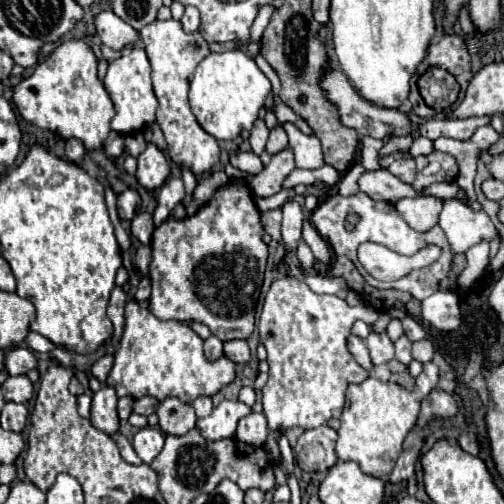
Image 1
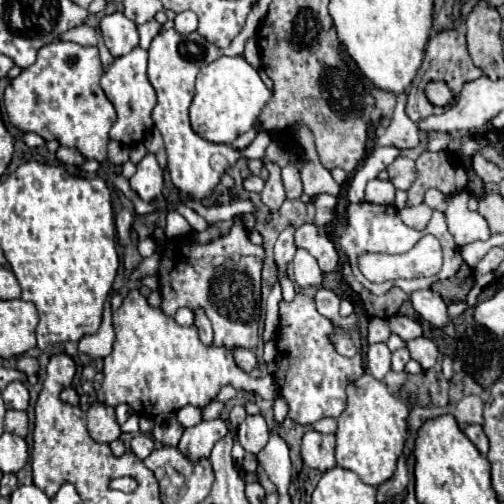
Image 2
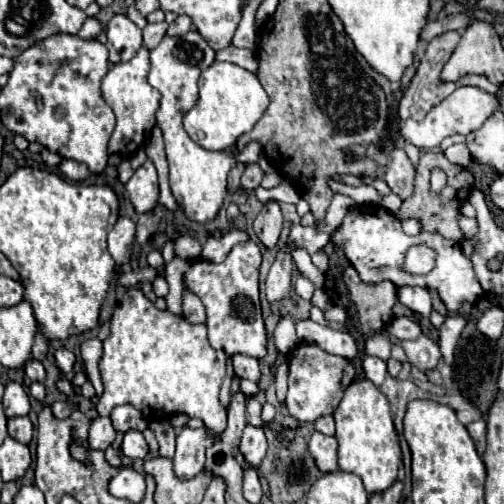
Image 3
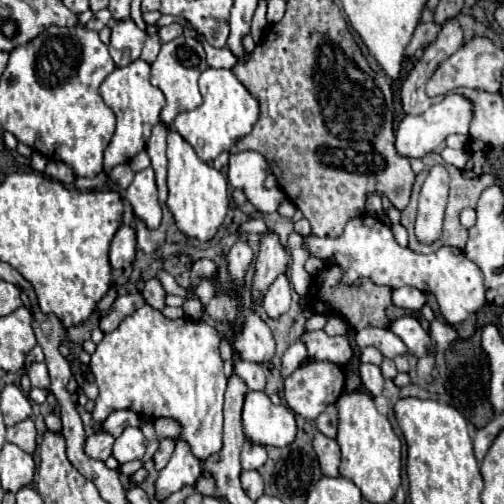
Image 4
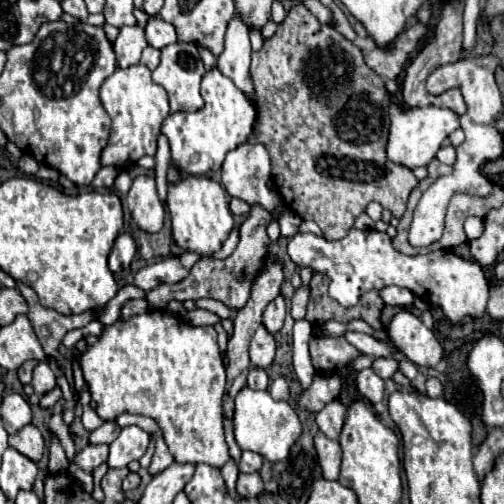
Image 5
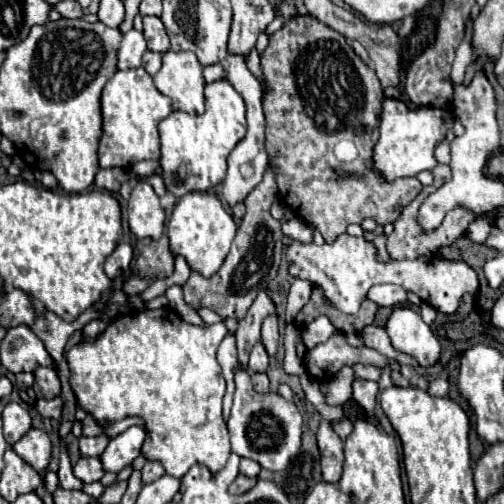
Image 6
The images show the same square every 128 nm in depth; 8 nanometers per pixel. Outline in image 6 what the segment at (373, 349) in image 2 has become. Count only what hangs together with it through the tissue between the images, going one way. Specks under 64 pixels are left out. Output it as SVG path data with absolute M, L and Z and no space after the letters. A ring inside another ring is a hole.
M354 380L352 384L352 400L366 410L366 414L372 414L376 408L378 398L378 384L368 380Z

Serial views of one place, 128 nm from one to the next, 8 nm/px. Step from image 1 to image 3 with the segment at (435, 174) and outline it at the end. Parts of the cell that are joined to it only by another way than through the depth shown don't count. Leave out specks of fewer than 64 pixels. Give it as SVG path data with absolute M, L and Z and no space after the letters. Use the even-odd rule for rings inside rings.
M422 152L420 164L418 164L418 168L416 168L414 194L412 194L408 200L402 202L400 212L396 214L396 218L398 218L398 220L414 218L414 220L420 222L420 230L422 230L422 232L438 232L438 234L442 234L442 236L448 238L448 240L462 242L462 240L464 240L464 234L462 234L462 230L460 230L460 226L458 226L458 218L456 218L456 216L458 216L458 212L460 212L460 206L468 200L468 196L470 196L470 192L472 192L472 186L474 186L474 176L472 176L466 168L448 162L442 152ZM440 166L442 166L444 172L448 174L448 184L446 184L444 192L432 196L432 192L428 192L428 188L430 188L430 184L428 184L428 180L430 180L430 170L432 170L432 168L440 168Z

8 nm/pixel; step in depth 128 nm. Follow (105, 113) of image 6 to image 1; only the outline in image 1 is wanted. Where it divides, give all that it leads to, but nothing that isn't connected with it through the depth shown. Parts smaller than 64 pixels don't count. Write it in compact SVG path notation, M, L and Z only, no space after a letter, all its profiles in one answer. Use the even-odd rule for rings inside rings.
M130 48L118 60L112 60L108 64L104 86L114 102L114 108L116 108L116 116L112 120L114 132L132 134L132 132L138 132L154 122L154 112L158 108L158 102L156 102L156 96L152 90L150 62L148 62L148 56L142 48Z

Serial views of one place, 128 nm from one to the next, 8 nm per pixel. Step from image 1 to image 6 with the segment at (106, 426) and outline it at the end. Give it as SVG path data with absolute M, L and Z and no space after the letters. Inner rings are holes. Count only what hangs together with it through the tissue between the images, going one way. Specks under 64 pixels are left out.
M80 458L74 466L74 476L80 478L84 484L98 482L104 476L104 468L100 464L100 458Z

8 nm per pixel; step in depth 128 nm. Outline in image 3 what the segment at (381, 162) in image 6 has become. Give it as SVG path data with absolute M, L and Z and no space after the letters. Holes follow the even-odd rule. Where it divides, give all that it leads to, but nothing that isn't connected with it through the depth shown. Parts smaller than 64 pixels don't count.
M460 86L456 88L448 98L444 98L440 104L436 104L426 116L424 120L416 122L416 120L406 120L400 128L400 134L404 138L404 142L410 142L414 144L416 148L420 150L426 150L426 148L434 148L434 146L440 146L440 142L446 138L446 136L452 136L452 134L470 134L472 130L480 128L480 124L484 124L484 120L498 108L498 98L480 90L480 88L474 88L474 86Z

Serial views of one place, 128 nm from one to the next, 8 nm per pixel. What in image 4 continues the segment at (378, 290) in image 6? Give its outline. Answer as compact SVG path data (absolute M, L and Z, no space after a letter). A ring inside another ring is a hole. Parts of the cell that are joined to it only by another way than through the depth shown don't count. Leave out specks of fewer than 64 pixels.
M396 288L392 290L392 302L406 310L420 310L426 304L426 296L416 288Z

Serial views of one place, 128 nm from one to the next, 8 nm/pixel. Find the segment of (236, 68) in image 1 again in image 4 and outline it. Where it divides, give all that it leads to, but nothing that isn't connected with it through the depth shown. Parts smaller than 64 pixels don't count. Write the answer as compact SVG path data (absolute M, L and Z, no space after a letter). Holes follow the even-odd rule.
M208 68L200 76L200 94L204 98L202 106L190 112L182 112L174 118L170 130L178 132L198 154L200 160L212 162L218 154L230 150L240 138L244 138L260 116L258 100L236 80L232 70Z

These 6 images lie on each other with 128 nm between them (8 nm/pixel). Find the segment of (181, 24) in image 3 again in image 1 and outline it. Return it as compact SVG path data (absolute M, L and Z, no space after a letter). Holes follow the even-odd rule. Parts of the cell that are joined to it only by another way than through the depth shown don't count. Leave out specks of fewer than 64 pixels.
M188 6L182 20L180 20L180 24L182 24L184 32L196 32L198 26L200 26L200 12L196 12L196 8Z

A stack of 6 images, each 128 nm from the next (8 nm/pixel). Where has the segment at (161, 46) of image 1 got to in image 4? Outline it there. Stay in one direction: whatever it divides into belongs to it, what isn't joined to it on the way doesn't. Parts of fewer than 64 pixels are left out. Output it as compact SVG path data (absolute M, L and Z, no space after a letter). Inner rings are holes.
M178 36L176 40L172 40L160 48L160 54L158 54L156 62L152 64L152 84L156 88L160 88L166 96L166 106L164 106L160 118L168 128L170 128L172 120L176 118L176 114L186 112L186 110L194 110L202 104L202 96L198 92L198 76L206 68L208 68L206 52L204 52L202 44L194 38ZM168 130L167 150L168 159L168 200L166 206L170 208L178 230L190 238L200 242L208 242L216 236L222 228L226 214L228 214L228 182L220 170L214 170L210 164L202 162L192 146L184 142L178 134Z

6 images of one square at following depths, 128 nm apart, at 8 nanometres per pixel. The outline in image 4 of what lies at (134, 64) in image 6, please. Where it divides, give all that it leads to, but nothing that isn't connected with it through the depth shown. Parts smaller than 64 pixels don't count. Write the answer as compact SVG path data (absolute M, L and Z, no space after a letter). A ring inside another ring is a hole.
M132 20L114 22L112 26L112 40L110 40L110 56L116 66L128 66L130 62L140 58L146 32L140 30Z

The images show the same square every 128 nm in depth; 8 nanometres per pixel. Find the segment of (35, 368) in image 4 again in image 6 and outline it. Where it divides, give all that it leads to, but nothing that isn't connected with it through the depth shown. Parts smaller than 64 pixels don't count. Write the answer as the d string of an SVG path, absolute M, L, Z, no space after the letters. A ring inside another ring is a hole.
M36 368L34 372L34 392L38 398L52 400L60 394L60 380L54 368Z

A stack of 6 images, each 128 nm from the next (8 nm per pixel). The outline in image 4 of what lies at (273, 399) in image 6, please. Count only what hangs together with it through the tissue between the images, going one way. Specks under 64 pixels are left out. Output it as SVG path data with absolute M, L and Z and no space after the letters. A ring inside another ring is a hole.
M250 390L242 408L244 436L258 446L288 446L296 438L294 412L284 404L272 404L264 392Z

